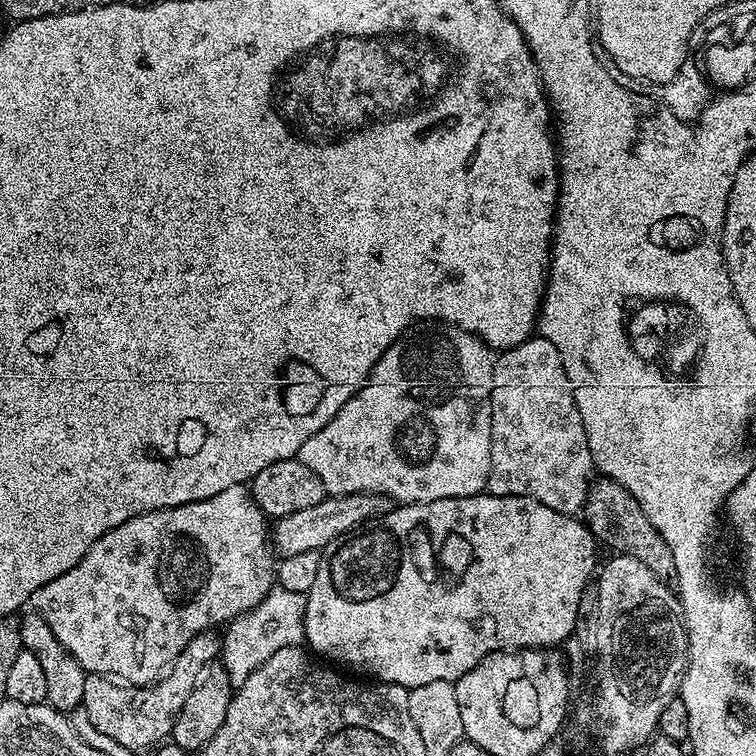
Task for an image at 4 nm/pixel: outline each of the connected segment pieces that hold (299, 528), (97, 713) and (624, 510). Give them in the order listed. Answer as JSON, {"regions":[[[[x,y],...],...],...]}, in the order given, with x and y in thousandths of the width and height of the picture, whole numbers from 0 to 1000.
{"regions":[[[[492,651],[462,656],[430,655],[429,661],[421,664],[421,669],[410,669],[405,675],[389,675],[389,680],[369,684],[358,700],[357,714],[372,737],[399,733],[399,728],[423,730],[437,717],[442,717],[442,712],[467,704],[476,694],[496,688],[499,683],[508,683],[519,676],[520,671],[521,663],[515,656],[497,656]]],[[[276,833],[251,844],[228,882],[205,905],[171,907],[140,894],[116,892],[108,935],[127,964],[135,966],[135,971],[144,976],[151,976],[156,987],[167,987],[167,992],[176,997],[184,997],[189,989],[206,989],[226,975],[230,955],[241,934],[246,934],[246,923],[251,923],[251,913],[257,913],[270,882],[282,877],[292,862],[292,843]]],[[[803,632],[784,634],[778,642],[778,663],[772,665],[770,687],[795,721],[806,720],[811,725],[808,729],[821,735],[844,738],[849,749],[865,754],[868,763],[876,769],[893,769],[894,755],[886,722],[881,722],[876,706],[870,706],[865,696],[860,696],[860,685],[849,680],[849,669],[844,669],[833,648]]]]}

